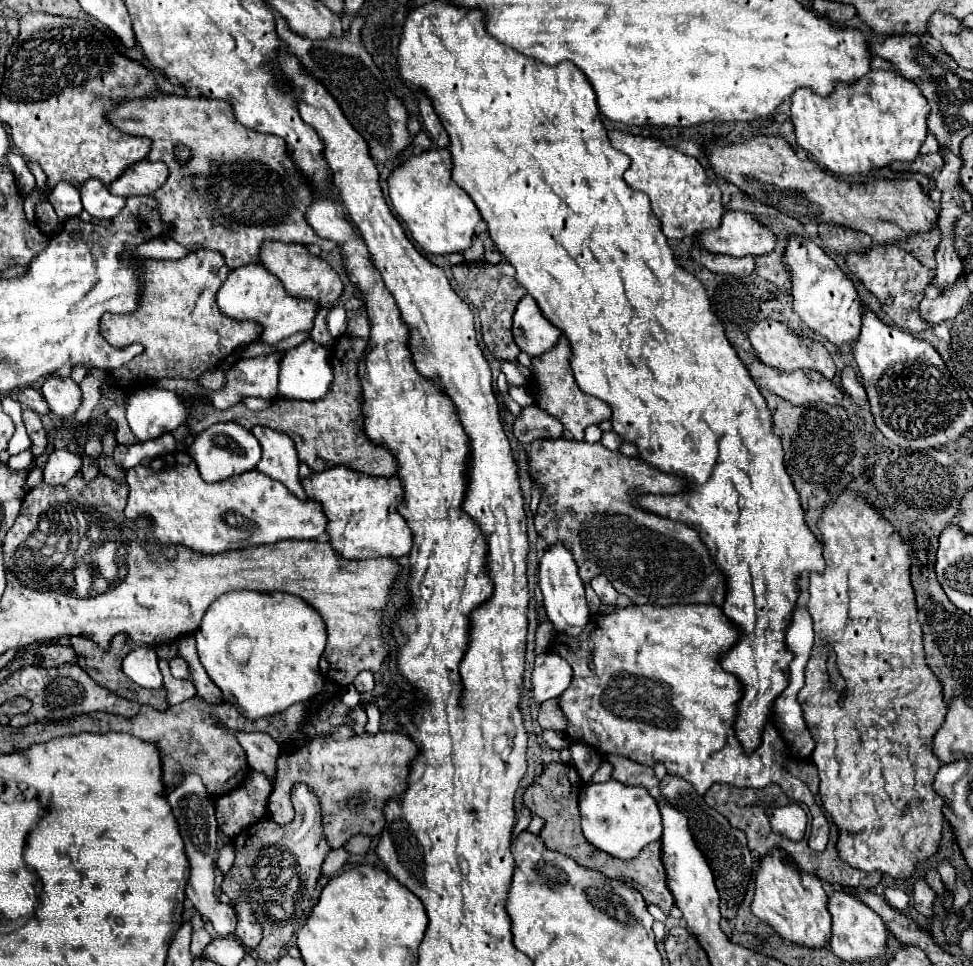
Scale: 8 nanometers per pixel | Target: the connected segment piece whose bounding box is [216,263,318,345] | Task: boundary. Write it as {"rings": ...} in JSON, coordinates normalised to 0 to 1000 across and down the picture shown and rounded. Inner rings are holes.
{"rings":[[[267,272],[238,278],[234,289],[226,297],[222,310],[224,310],[224,318],[230,326],[234,326],[238,330],[255,330],[255,332],[267,334],[271,339],[267,351],[275,357],[282,357],[306,343],[317,345],[323,339],[323,328],[327,322],[325,312],[306,310],[306,307],[296,305],[290,291]]]}

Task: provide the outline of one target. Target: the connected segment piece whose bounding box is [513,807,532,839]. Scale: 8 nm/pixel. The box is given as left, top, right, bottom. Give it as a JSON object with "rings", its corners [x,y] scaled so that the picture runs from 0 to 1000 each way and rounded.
{"rings":[[[538,835],[533,842],[530,853],[527,858],[527,869],[529,869],[536,860],[541,859],[546,850],[546,842],[542,836]]]}

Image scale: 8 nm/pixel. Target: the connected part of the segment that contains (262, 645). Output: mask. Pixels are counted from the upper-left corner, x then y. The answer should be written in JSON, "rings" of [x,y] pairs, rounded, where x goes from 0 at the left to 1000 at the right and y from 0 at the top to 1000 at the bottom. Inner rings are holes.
{"rings":[[[232,614],[216,626],[199,657],[206,686],[216,703],[226,711],[229,725],[243,729],[245,736],[255,744],[290,738],[298,730],[314,726],[333,713],[333,701],[329,699],[327,684],[335,670],[335,647],[323,628],[300,614]]]}

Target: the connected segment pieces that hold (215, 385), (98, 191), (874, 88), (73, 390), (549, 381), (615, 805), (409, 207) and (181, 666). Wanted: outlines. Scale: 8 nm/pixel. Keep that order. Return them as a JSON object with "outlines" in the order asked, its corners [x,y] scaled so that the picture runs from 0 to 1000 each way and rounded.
{"outlines":[[[[220,382],[220,384],[214,384],[206,390],[206,399],[210,403],[228,403],[230,399],[230,384],[228,382]]],[[[90,185],[82,192],[82,204],[84,204],[86,218],[90,218],[95,225],[101,227],[115,227],[125,218],[125,212],[129,208],[127,204],[117,204],[109,196],[109,192],[97,185]]],[[[894,73],[890,82],[886,80],[886,84],[876,90],[863,88],[853,100],[841,100],[839,96],[832,96],[832,92],[820,92],[814,100],[812,123],[816,127],[818,148],[835,158],[847,175],[869,183],[892,183],[892,177],[906,175],[919,167],[939,167],[954,138],[952,102],[943,96],[939,86],[919,73]]],[[[49,390],[43,399],[43,409],[49,417],[51,428],[64,436],[74,434],[84,417],[84,405],[72,390]]],[[[578,347],[571,361],[559,365],[559,367],[553,367],[553,370],[547,370],[547,378],[549,378],[549,384],[547,384],[547,394],[545,394],[545,403],[549,407],[549,413],[551,413],[551,419],[555,423],[559,423],[561,428],[569,430],[582,444],[582,450],[588,452],[590,457],[600,457],[600,444],[608,438],[617,438],[621,434],[627,434],[629,432],[629,423],[617,415],[615,411],[608,411],[608,409],[602,409],[596,405],[596,401],[592,399],[590,394],[590,388],[588,388],[588,380],[586,380],[586,355],[584,351]]],[[[637,808],[606,811],[596,821],[596,844],[600,866],[617,881],[635,889],[652,889],[666,873],[680,864],[680,846],[672,825],[662,815],[645,815]]],[[[440,154],[419,163],[399,185],[401,208],[417,231],[423,247],[442,264],[479,260],[489,243],[493,218],[483,202],[465,187],[465,163],[460,154]]],[[[179,680],[179,682],[175,684],[175,697],[177,697],[181,703],[193,703],[193,705],[197,705],[195,695],[193,695],[193,686],[191,686],[187,680]]]]}

